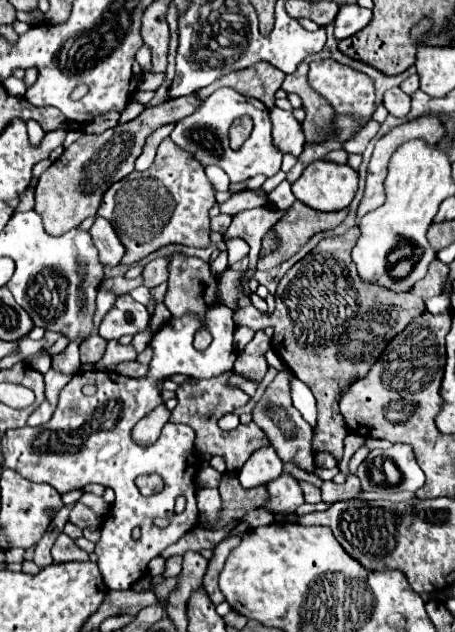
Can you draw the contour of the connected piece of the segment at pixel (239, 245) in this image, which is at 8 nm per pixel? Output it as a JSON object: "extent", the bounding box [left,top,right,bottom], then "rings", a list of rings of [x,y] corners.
{"extent":[227,238,249,266],"rings":[[[233,238],[233,240],[227,242],[227,254],[229,254],[229,264],[227,266],[231,266],[237,260],[241,260],[245,254],[249,254],[249,244],[241,238]]]}

